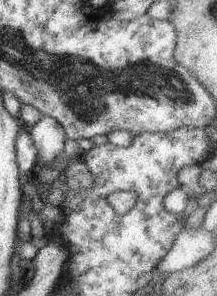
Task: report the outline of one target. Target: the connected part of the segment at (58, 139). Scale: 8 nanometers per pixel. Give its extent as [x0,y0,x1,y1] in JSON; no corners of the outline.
[28,116,66,168]

